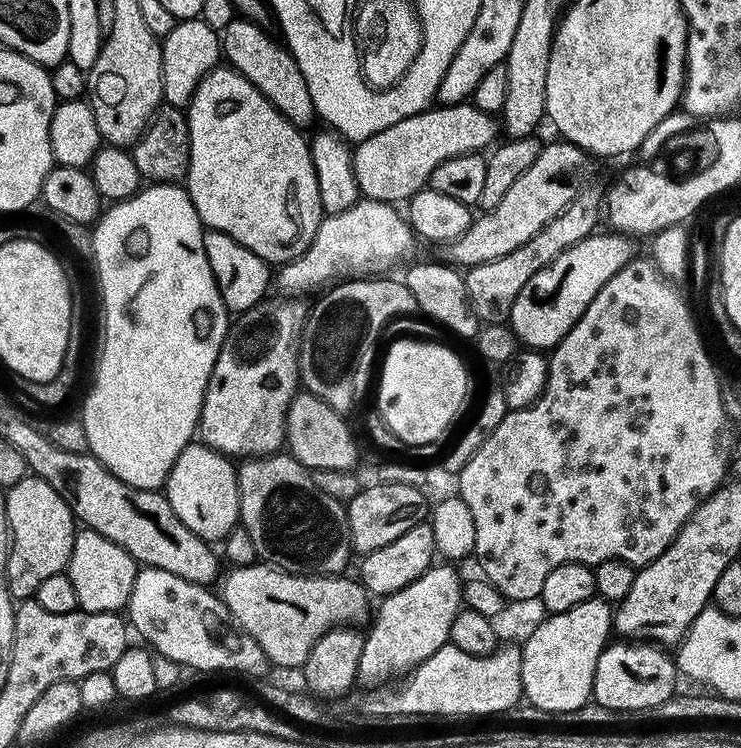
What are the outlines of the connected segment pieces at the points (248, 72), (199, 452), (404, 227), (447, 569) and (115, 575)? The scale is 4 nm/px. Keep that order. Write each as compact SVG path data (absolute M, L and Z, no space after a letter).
M237 18L226 26L222 33L222 56L242 78L249 80L289 120L295 128L307 129L311 120L317 119L316 107L310 98L306 78L298 62L287 47L266 28L260 28L254 22Z
M203 442L188 444L178 454L162 492L174 514L190 531L207 542L223 541L240 519L240 495L236 481L237 465L227 455L209 448Z
M362 198L356 202L350 210L329 213L320 221L319 228L311 240L310 246L298 258L281 265L276 274L276 282L283 286L281 288L285 295L304 296L322 284L334 278L364 278L367 276L376 276L392 267L400 258L406 254L412 253L418 240L411 225L405 220L405 217L393 205L382 203L380 200L370 200Z
M448 562L433 563L409 585L402 586L396 593L390 593L379 601L380 609L377 612L375 609L370 620L372 629L364 636L362 658L358 658L356 679L361 685L364 683L368 690L379 689L411 672L420 663L426 662L436 650L449 643L451 623L454 622L455 616L462 609L462 576L459 576L452 568L455 567Z
M85 527L76 533L66 571L74 585L79 611L119 613L127 609L138 563L122 546L96 533L94 529Z

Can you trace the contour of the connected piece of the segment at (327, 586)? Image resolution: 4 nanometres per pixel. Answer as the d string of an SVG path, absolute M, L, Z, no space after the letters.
M265 562L232 566L227 570L218 596L228 608L228 616L260 647L269 665L303 669L314 642L322 634L331 628L356 626L359 620L369 619L370 596L359 579L347 580L344 574L297 574Z

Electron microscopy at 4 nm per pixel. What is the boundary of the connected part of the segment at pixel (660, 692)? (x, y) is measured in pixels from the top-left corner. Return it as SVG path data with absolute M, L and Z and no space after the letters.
M652 642L617 643L609 643L600 652L592 683L592 700L595 703L611 710L647 713L674 695L678 688L678 669L675 659L663 647Z

